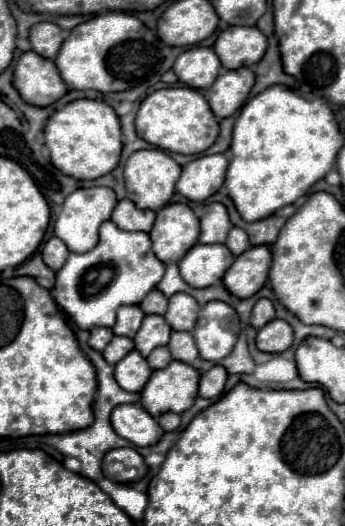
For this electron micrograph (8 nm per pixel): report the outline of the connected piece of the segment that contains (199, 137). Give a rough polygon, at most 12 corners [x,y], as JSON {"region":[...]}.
{"region":[[165,87],[141,101],[135,129],[159,149],[207,151],[219,135],[197,89]]}

